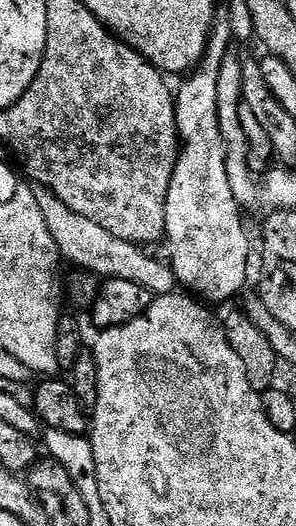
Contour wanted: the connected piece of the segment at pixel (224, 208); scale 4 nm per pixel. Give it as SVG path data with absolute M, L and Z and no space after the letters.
M216 22L211 28L211 39L207 42L207 52L204 53L203 60L182 80L184 83L177 87L175 116L179 125L181 150L173 169L173 181L169 185L165 205L165 239L166 242L171 242L169 262L175 271L178 286L211 305L229 302L246 285L247 258L251 255L251 243L247 240L246 229L243 228L245 215L239 202L233 197L233 189L229 189L228 174L225 171L226 145L218 125L217 79L221 74L222 62L232 50L231 43L233 44L233 36L230 22Z

